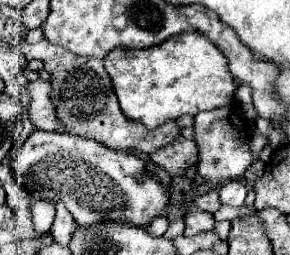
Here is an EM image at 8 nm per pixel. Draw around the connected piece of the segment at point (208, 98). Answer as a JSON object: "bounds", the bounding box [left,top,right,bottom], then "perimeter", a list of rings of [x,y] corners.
{"bounds":[104,30,236,128],"perimeter":[[[196,30],[170,36],[150,48],[114,48],[106,54],[104,68],[112,80],[122,112],[128,118],[144,122],[146,128],[156,128],[168,118],[176,120],[184,114],[194,116],[204,110],[228,106],[236,90],[224,54]]]}

